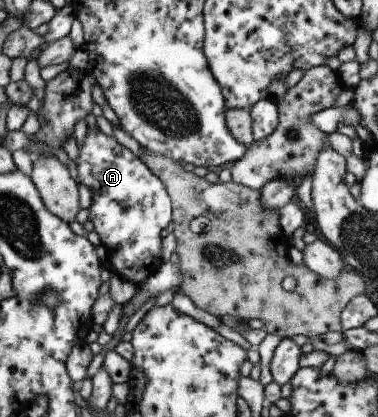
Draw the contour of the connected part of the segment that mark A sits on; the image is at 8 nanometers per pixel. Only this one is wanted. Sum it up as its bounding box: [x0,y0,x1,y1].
[77,128,172,284]

